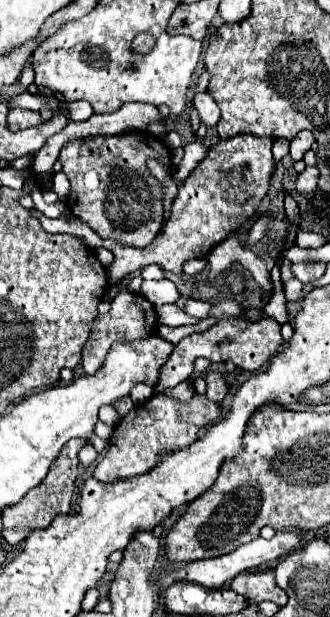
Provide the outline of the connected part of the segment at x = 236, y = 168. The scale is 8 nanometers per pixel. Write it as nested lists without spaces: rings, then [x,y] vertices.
[[[237,134],[229,140],[221,140],[219,144],[215,144],[209,150],[209,154],[197,164],[197,168],[179,186],[179,194],[173,200],[171,216],[165,222],[165,228],[157,234],[157,238],[147,248],[141,250],[117,242],[101,240],[97,234],[91,234],[91,230],[83,222],[77,222],[69,212],[57,220],[47,218],[35,208],[31,208],[29,212],[51,234],[65,232],[83,238],[90,248],[109,248],[115,254],[113,264],[107,268],[111,284],[115,284],[125,274],[131,274],[147,264],[157,264],[167,272],[181,274],[183,264],[187,260],[207,258],[209,250],[213,250],[219,242],[227,238],[229,232],[233,232],[241,222],[245,222],[249,216],[255,214],[259,202],[265,198],[269,190],[271,176],[275,174],[275,160],[271,148],[273,148],[271,136],[255,136],[255,134]]]

